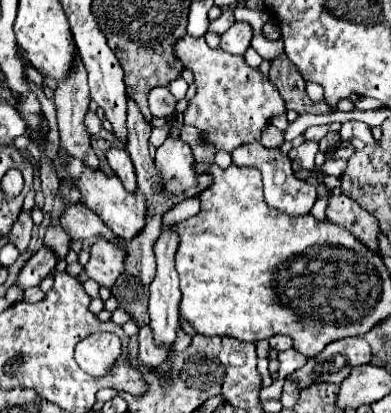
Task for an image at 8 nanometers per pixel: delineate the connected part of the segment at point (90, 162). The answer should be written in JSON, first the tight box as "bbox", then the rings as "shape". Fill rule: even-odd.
{"bbox":[55,58,99,170],"shape":[[[75,58],[75,68],[71,68],[71,76],[67,76],[67,80],[61,80],[57,90],[55,90],[55,106],[57,106],[57,122],[59,122],[59,132],[61,132],[61,144],[59,144],[59,154],[69,160],[69,158],[77,158],[83,164],[87,164],[87,168],[95,170],[99,166],[99,160],[89,144],[91,136],[83,124],[85,112],[89,110],[89,86],[87,86],[87,72],[83,68],[83,62],[79,58]]]}

